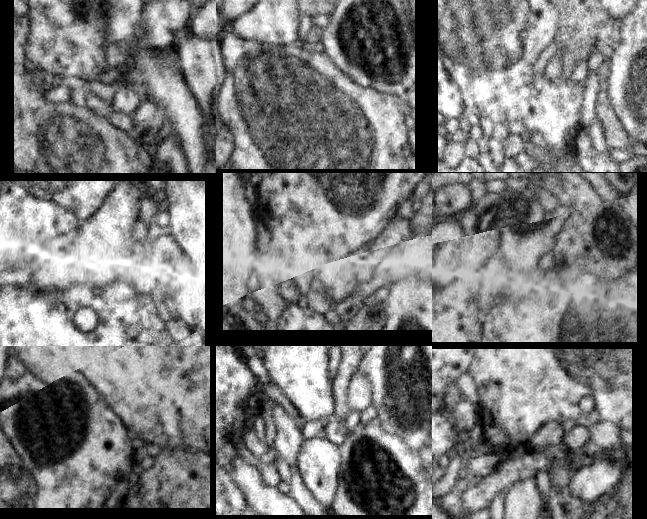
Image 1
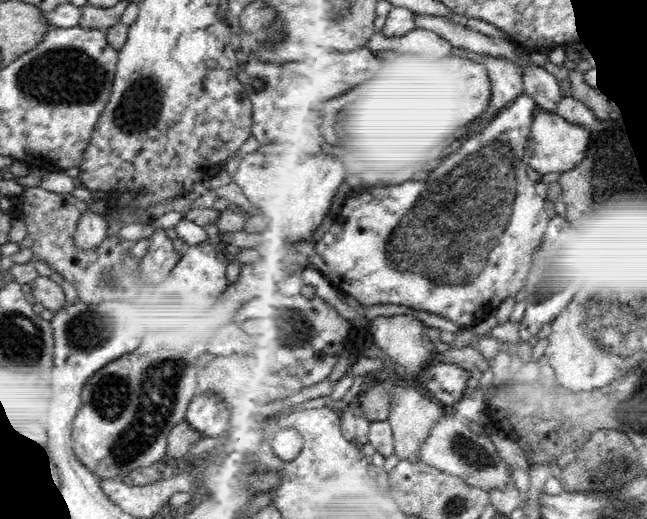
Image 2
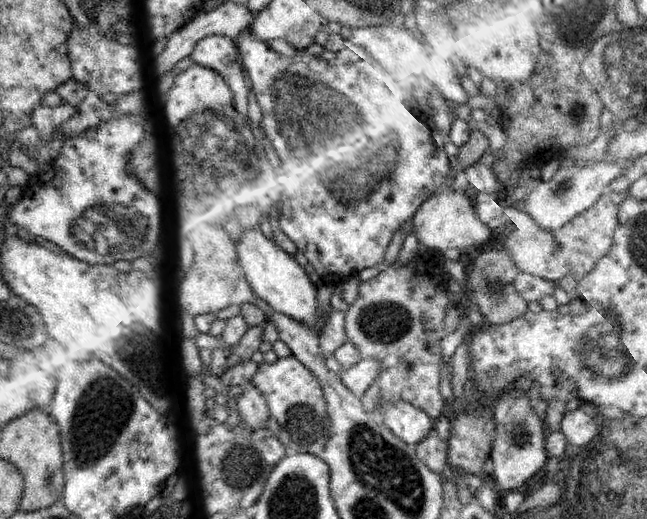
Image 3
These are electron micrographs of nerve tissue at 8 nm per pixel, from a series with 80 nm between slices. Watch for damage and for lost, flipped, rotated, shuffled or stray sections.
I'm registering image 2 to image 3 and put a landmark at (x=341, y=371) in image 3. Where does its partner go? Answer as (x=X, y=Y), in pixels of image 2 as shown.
(x=235, y=328)

